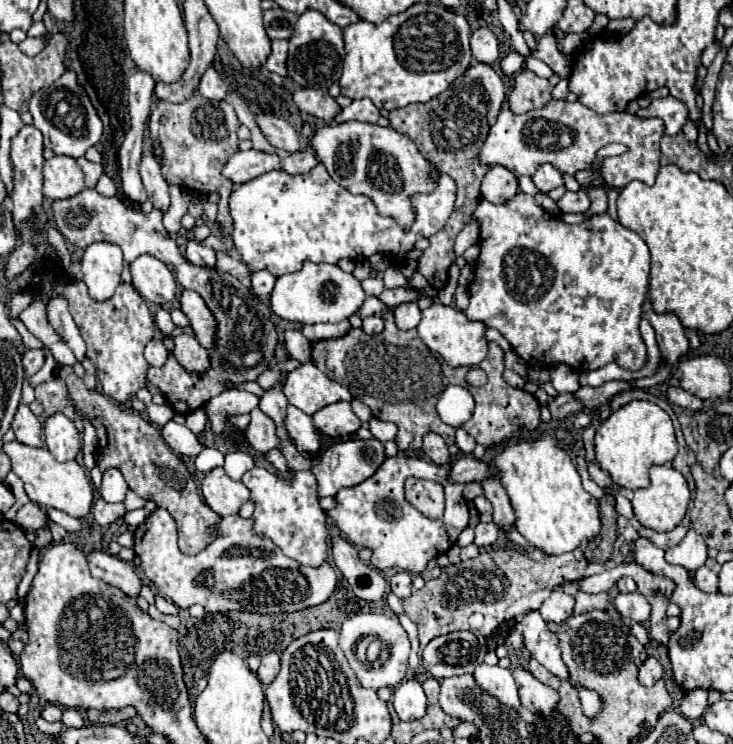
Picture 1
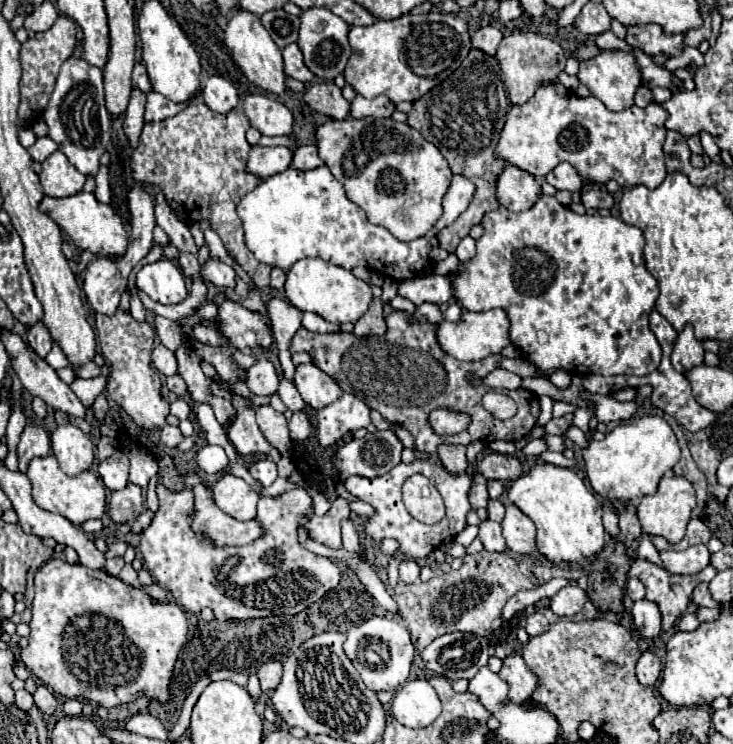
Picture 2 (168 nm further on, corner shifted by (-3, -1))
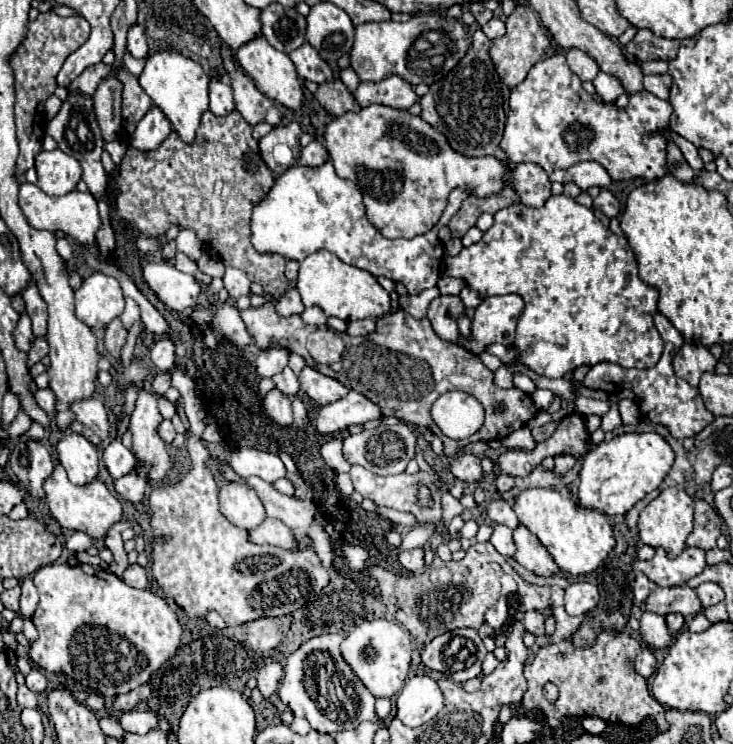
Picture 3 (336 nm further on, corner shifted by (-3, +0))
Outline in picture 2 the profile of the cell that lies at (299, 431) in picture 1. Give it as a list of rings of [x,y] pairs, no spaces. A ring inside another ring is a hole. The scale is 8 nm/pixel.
[[[282,377],[280,387],[278,387],[278,395],[280,395],[280,399],[286,403],[288,409],[292,409],[292,411],[304,409],[304,401],[302,401],[302,397],[300,397],[300,393],[298,393],[294,381]]]

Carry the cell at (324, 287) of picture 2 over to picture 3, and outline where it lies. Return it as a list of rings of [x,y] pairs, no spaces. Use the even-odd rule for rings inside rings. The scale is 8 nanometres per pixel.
[[[326,250],[314,252],[304,262],[300,262],[296,288],[302,296],[304,306],[320,306],[326,316],[336,316],[346,322],[378,318],[390,312],[390,296],[370,272],[360,270],[356,266],[348,266],[338,256]]]

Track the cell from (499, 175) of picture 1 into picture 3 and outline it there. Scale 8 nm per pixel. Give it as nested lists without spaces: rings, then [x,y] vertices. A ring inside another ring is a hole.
[[[512,164],[512,188],[524,206],[540,208],[550,196],[548,174],[538,164]]]

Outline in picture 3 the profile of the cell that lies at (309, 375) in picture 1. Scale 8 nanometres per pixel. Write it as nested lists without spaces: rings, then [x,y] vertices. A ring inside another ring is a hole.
[[[308,366],[302,368],[302,372],[298,374],[298,382],[300,382],[302,390],[320,406],[332,404],[348,394],[348,388],[342,386],[338,380],[328,378],[328,376],[324,376],[318,370],[308,368]]]

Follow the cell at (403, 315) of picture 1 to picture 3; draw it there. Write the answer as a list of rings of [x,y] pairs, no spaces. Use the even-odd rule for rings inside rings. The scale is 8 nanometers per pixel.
[[[438,296],[436,300],[430,302],[428,308],[428,320],[432,322],[434,332],[440,338],[446,338],[448,342],[458,340],[458,316],[464,314],[464,304],[460,302],[458,296]]]

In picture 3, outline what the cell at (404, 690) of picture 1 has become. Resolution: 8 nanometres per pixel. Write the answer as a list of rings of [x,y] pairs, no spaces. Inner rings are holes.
[[[414,676],[406,680],[406,686],[398,692],[396,698],[398,714],[396,718],[414,728],[420,726],[442,710],[442,692],[438,684],[428,676]]]

